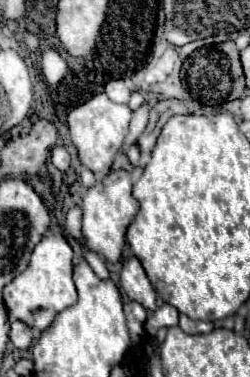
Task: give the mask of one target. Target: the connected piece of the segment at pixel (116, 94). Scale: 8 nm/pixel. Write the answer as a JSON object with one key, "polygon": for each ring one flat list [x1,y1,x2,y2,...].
{"polygon":[[117,79,117,81,109,81,105,85,105,93,115,103,127,103,129,95,131,95,131,89,129,89,129,85,123,79]]}

